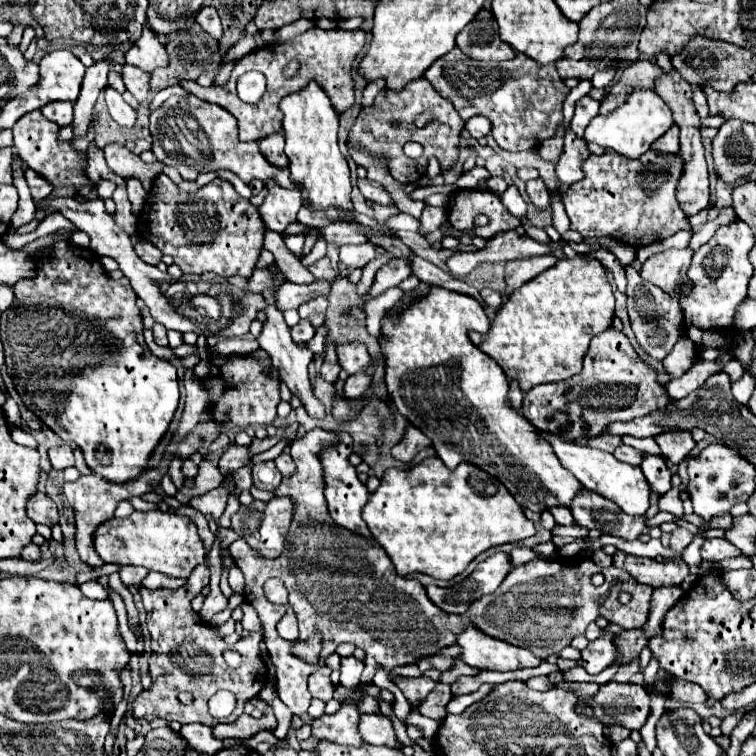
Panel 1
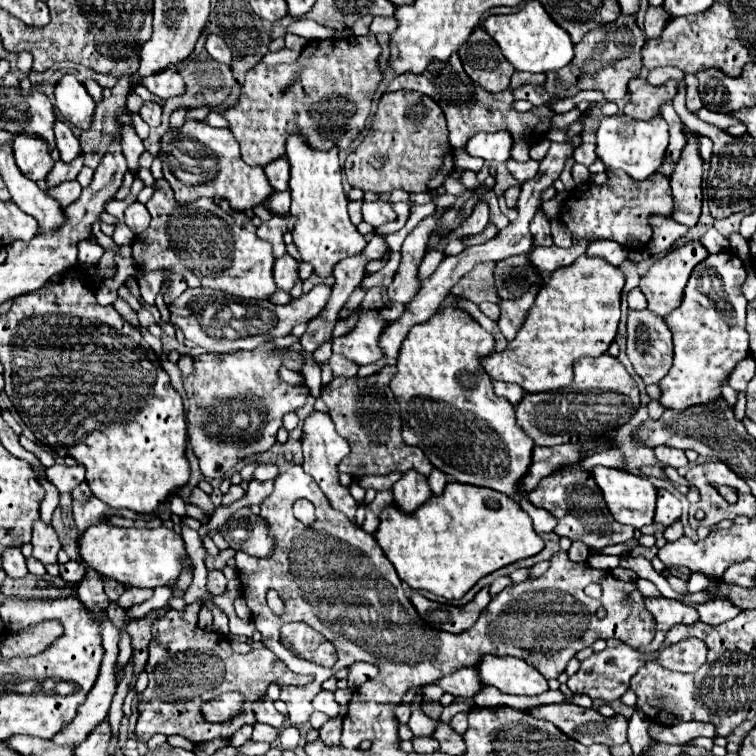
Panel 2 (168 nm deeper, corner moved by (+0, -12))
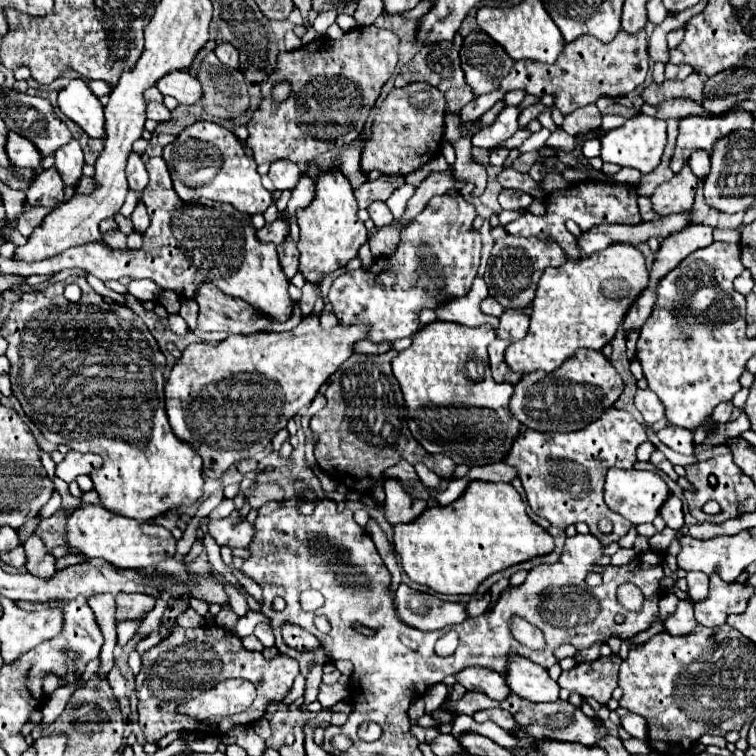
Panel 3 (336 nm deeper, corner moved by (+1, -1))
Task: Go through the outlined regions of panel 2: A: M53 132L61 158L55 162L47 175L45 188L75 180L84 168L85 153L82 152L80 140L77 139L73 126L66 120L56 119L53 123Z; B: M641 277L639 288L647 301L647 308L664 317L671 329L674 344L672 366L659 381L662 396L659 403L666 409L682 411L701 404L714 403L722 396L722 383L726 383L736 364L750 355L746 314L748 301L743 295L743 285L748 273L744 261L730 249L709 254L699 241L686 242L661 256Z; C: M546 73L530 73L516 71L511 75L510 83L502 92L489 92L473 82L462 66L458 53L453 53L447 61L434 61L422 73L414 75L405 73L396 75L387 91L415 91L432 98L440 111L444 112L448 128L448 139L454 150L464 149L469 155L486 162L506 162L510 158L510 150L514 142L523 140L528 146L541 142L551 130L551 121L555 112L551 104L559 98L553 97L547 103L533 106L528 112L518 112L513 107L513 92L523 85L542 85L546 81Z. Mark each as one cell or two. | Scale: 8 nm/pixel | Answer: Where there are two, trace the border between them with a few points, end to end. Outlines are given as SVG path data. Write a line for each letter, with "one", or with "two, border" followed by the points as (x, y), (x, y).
A: two, border (81, 150), (69, 162), (59, 159)
B: two, border (709, 254), (691, 271), (683, 289), (682, 300), (679, 305), (664, 317)
C: two, border (514, 141), (505, 130), (493, 132), (478, 131), (466, 142), (464, 148)

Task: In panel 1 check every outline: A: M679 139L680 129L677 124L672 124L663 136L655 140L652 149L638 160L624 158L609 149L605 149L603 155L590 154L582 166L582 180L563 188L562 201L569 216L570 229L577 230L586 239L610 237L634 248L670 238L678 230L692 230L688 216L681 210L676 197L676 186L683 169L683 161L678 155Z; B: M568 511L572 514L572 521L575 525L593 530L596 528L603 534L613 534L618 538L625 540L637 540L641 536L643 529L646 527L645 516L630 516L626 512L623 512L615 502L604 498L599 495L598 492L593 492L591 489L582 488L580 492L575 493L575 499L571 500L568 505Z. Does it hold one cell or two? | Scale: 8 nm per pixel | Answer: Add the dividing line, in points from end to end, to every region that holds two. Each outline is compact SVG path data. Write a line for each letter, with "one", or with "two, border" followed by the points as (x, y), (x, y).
A: two, border (651, 149), (664, 152), (677, 155)
B: one

